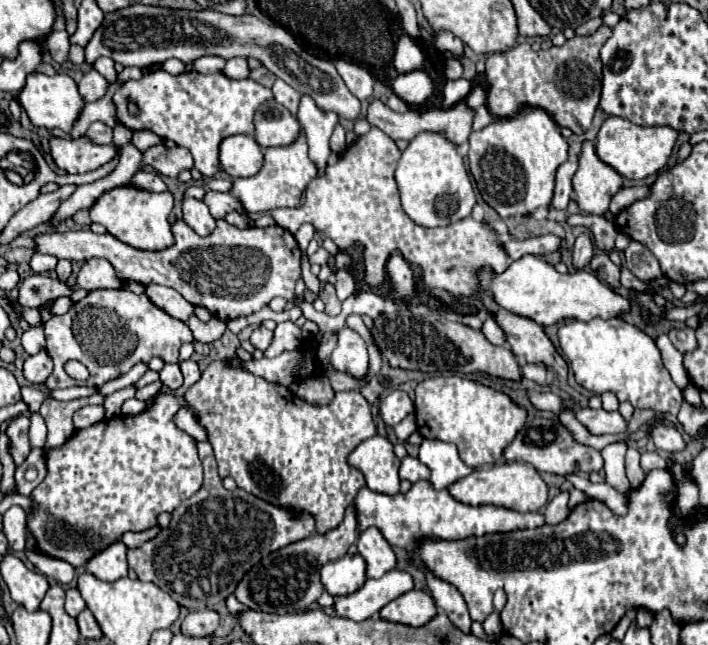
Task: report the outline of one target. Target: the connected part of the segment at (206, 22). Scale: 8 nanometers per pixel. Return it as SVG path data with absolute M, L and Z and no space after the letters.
M132 4L128 8L106 14L104 22L94 32L84 52L86 64L92 64L100 56L108 56L122 66L138 68L160 66L168 58L178 58L184 64L192 64L200 56L220 56L224 60L256 58L262 62L262 66L288 82L294 90L312 96L322 110L332 110L348 120L356 120L360 114L360 100L350 94L332 62L306 52L284 28L266 24L250 14L228 16L216 10L190 12Z

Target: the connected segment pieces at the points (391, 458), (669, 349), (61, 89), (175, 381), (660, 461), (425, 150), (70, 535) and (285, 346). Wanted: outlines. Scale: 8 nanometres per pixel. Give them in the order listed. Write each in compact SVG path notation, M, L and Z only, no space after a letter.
M372 436L364 442L360 442L348 456L348 464L358 468L364 478L366 478L366 486L374 492L380 492L380 494L398 494L400 490L400 478L398 478L398 466L400 466L400 460L394 456L392 452L392 444L384 438L384 436Z
M660 335L656 338L656 344L658 344L660 352L662 352L663 364L668 368L668 372L670 372L672 380L676 382L676 386L678 386L678 388L686 388L686 384L688 384L688 374L684 372L683 355L672 346L668 335Z
M42 72L28 74L26 86L18 92L16 100L26 110L30 122L36 128L46 128L46 130L60 128L64 132L68 132L72 128L72 122L78 118L78 114L80 114L80 110L84 106L84 100L78 94L76 82L66 74L54 74L54 76L46 76Z
M164 364L160 370L160 382L170 386L170 388L180 388L182 386L182 372L178 364Z
M642 452L642 470L650 472L654 468L666 468L666 460L658 452Z
M420 132L410 140L408 148L402 152L394 174L402 198L404 212L420 226L448 226L456 220L470 216L476 204L476 194L472 190L464 158L444 134L440 132Z
M158 396L150 408L136 416L116 416L90 428L78 430L64 446L46 454L48 474L30 494L38 510L28 518L28 532L34 534L42 552L62 558L72 566L84 566L96 552L120 540L122 532L138 532L156 526L156 514L172 512L182 500L202 488L204 472L192 436L178 430L172 422L174 412L186 406L184 398Z
M280 322L274 329L272 344L267 349L267 353L278 356L283 351L291 351L302 342L302 332L294 322Z

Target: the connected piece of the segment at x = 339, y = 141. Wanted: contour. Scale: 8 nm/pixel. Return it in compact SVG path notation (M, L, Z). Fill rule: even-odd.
M338 124L332 132L332 138L330 138L330 150L340 154L344 148L346 148L346 130Z

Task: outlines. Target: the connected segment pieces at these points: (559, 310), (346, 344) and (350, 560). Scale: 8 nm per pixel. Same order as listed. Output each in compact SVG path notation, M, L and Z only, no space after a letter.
M522 256L520 260L510 262L508 270L500 276L486 270L480 272L480 286L484 290L490 290L496 304L500 304L504 310L532 318L542 326L550 326L566 318L590 320L600 316L608 320L630 312L630 300L608 288L608 284L596 278L596 274L586 270L560 274L552 264L536 256Z
M348 326L338 330L336 334L338 342L330 358L332 366L350 376L364 376L368 370L368 352L362 336Z
M360 554L344 556L322 568L322 584L332 596L348 596L366 580L366 560Z

